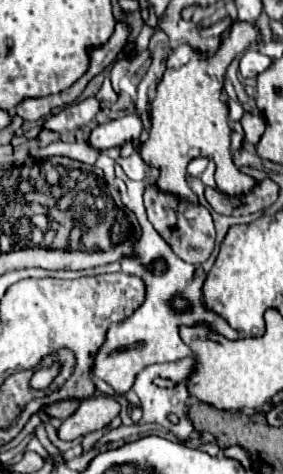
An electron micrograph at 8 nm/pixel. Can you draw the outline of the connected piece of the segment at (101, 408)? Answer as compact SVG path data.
M92 397L84 399L78 411L62 421L58 437L64 441L74 441L80 435L106 427L120 413L120 403L112 397Z

